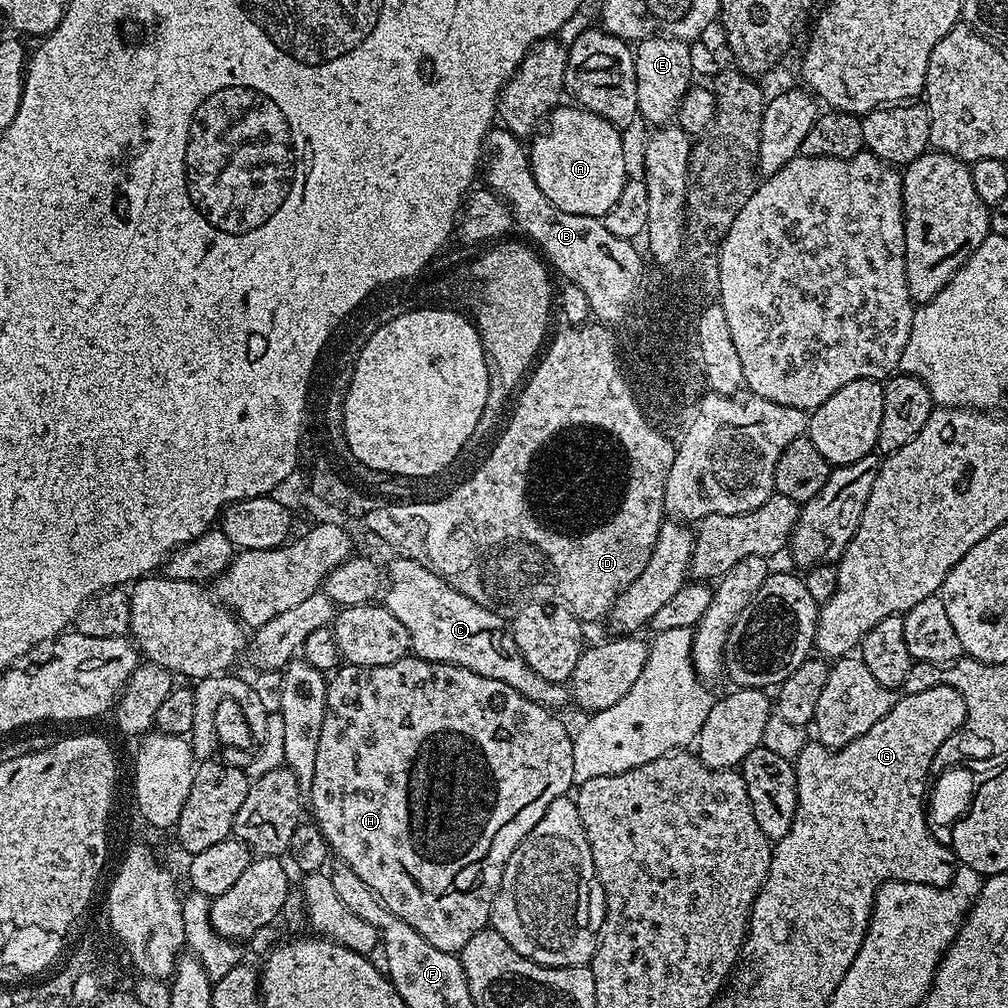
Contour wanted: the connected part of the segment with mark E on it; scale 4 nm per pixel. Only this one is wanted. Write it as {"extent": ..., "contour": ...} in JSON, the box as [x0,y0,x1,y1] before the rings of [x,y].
{"extent":[634,36,694,126],"contour":[[[651,36],[635,45],[634,70],[638,82],[638,113],[652,123],[664,126],[680,111],[686,90],[694,83],[694,73],[690,62],[689,41],[676,40],[672,36]]]}

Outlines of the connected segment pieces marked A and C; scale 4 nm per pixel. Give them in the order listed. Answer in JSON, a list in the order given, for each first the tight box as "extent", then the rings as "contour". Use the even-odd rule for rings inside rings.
[{"extent":[530,106,630,218],"contour":[[[579,106],[571,107],[555,108],[546,127],[531,141],[530,163],[534,182],[538,182],[538,190],[542,190],[558,210],[603,218],[610,206],[618,202],[622,186],[630,179],[628,160],[624,157],[624,140],[620,137],[623,135],[621,129],[606,122],[606,118]]]},{"extent":[382,558,570,710],"contour":[[[396,558],[393,561],[393,564],[386,568],[386,591],[382,596],[382,604],[390,610],[390,614],[394,614],[394,618],[398,618],[398,622],[402,622],[402,626],[406,626],[412,643],[411,655],[435,664],[462,666],[466,670],[474,670],[474,674],[482,674],[482,678],[506,682],[506,686],[514,686],[518,694],[530,698],[536,704],[543,704],[549,710],[560,710],[556,708],[562,707],[566,702],[569,703],[570,692],[564,684],[550,682],[542,678],[542,674],[534,674],[534,670],[530,670],[501,613],[486,610],[486,606],[478,606],[474,598],[466,598],[466,594],[454,590],[454,586],[447,584],[437,572],[430,571],[418,562],[403,558]]]}]

